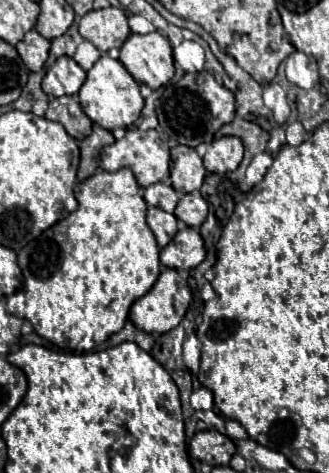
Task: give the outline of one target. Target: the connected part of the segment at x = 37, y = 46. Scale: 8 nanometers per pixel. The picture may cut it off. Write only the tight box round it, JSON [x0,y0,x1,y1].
[16,29,50,71]

